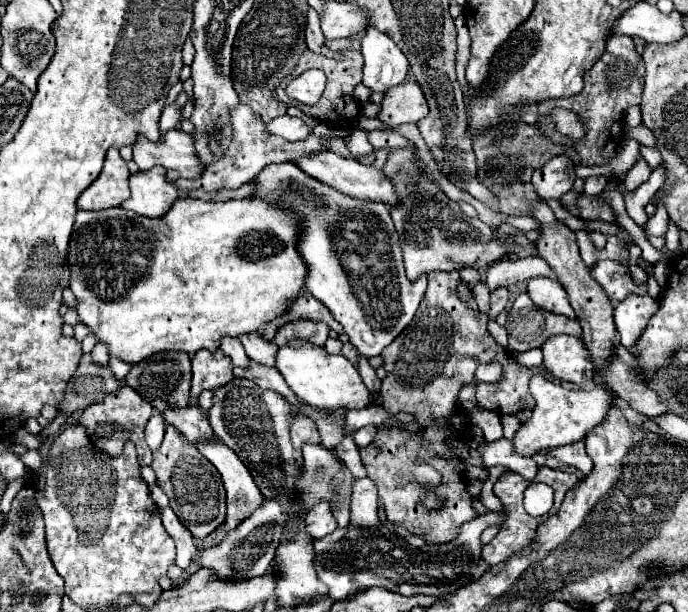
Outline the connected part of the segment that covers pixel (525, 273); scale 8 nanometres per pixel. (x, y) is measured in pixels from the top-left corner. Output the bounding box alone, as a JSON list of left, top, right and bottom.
[484,256,554,292]

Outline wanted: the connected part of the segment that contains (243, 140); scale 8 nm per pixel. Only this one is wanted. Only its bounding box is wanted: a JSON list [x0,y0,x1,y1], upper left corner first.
[174,104,328,192]

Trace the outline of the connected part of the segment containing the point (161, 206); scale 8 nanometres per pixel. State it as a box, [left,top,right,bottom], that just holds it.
[122,166,178,218]

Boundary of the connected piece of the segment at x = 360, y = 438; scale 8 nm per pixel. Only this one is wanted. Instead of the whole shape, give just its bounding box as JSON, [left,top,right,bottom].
[353,425,376,447]

